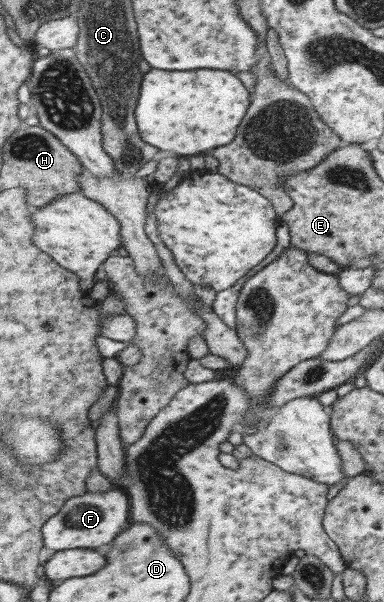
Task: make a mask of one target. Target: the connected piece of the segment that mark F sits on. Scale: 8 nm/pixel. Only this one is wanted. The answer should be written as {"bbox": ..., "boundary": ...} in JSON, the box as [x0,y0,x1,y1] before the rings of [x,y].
{"bbox":[42,486,130,550],"boundary":[[[115,486],[109,492],[87,492],[71,498],[46,522],[42,528],[44,546],[54,550],[107,546],[130,524],[130,497],[125,489]]]}

